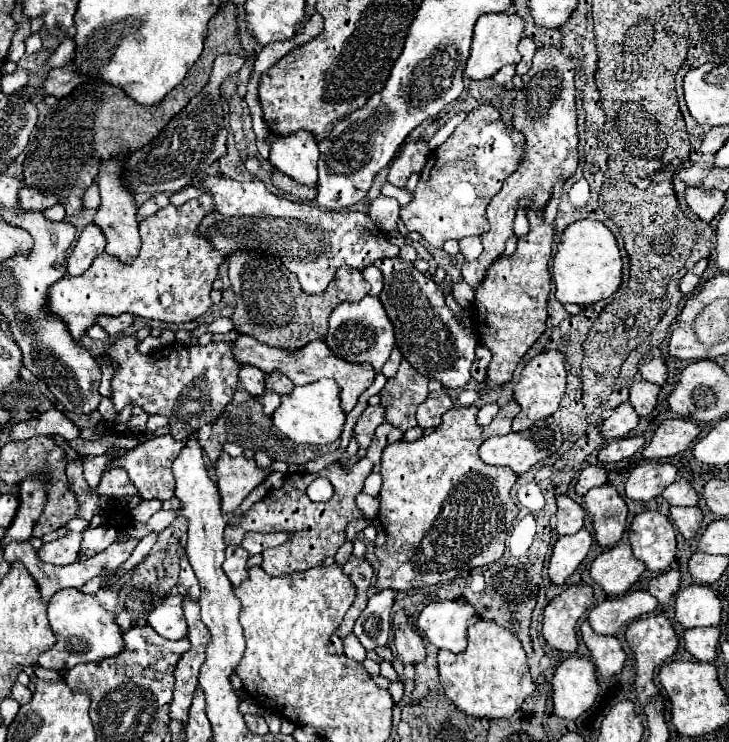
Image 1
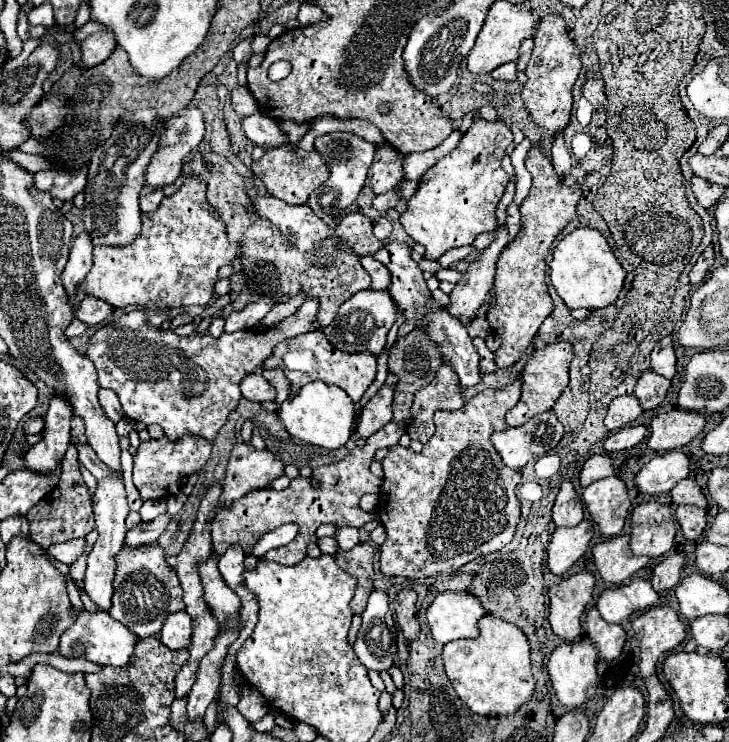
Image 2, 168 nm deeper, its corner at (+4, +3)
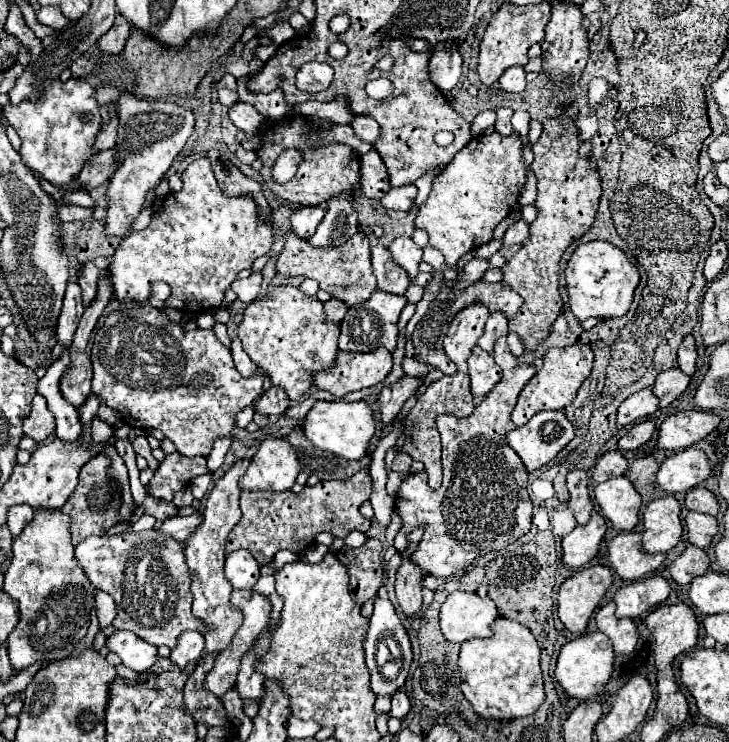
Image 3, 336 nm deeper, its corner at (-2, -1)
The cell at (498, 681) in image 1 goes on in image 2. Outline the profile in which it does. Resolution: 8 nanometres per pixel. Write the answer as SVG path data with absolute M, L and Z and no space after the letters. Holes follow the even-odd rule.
M496 616L480 618L480 636L474 640L454 640L444 646L442 658L446 674L464 704L480 716L514 714L534 692L534 676L530 672L530 646L524 632Z

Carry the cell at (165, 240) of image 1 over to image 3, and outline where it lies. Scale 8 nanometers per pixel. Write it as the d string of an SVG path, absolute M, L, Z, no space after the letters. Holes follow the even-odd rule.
M206 158L194 160L182 174L184 188L180 192L170 192L164 198L164 210L154 212L152 222L148 228L140 232L132 232L126 236L116 252L110 256L110 264L106 268L108 280L112 284L112 292L118 302L122 304L148 304L152 294L152 284L162 280L170 286L172 294L164 302L164 306L178 308L182 312L206 312L214 306L222 306L224 290L230 288L236 274L244 268L250 268L256 258L264 256L272 242L274 242L274 230L270 224L260 222L256 218L256 204L248 196L230 198L224 196L216 184L214 172L210 168L210 162Z

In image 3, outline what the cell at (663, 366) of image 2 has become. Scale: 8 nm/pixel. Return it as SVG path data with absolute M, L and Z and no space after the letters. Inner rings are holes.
M686 336L678 348L678 368L686 374L686 376L692 376L694 374L694 364L696 364L696 346L694 346L694 338L692 336Z

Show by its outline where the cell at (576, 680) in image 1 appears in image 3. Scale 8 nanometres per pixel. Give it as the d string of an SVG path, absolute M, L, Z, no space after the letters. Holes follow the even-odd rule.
M602 632L584 634L562 646L556 662L556 680L568 696L578 700L590 700L598 696L604 690L604 684L610 680L612 662L614 652L610 646L610 638L606 638Z

